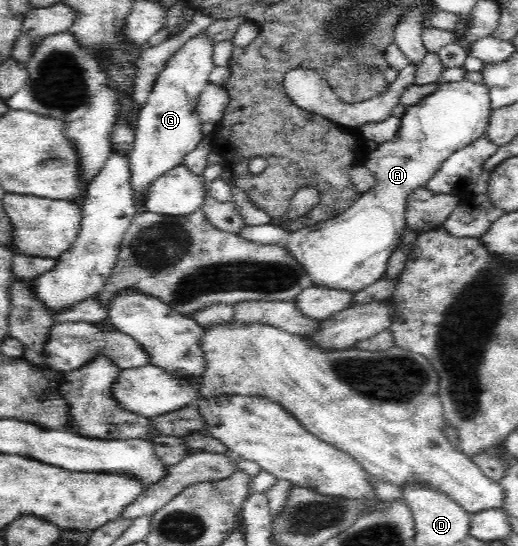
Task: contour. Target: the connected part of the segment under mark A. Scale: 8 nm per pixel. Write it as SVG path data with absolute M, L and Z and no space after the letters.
M470 77L458 82L440 84L438 88L422 99L418 104L407 107L398 125L396 136L382 143L376 153L365 157L365 164L373 172L373 185L361 193L360 198L347 209L338 214L297 231L287 231L273 222L265 225L249 225L240 235L246 239L260 243L287 242L296 259L308 271L314 286L326 290L337 290L341 293L360 294L368 290L376 282L385 278L388 262L398 252L406 238L406 220L408 196L415 190L425 187L430 182L440 166L454 152L466 148L471 142L483 138L488 128L491 113L491 100L488 87L482 82L474 82Z

